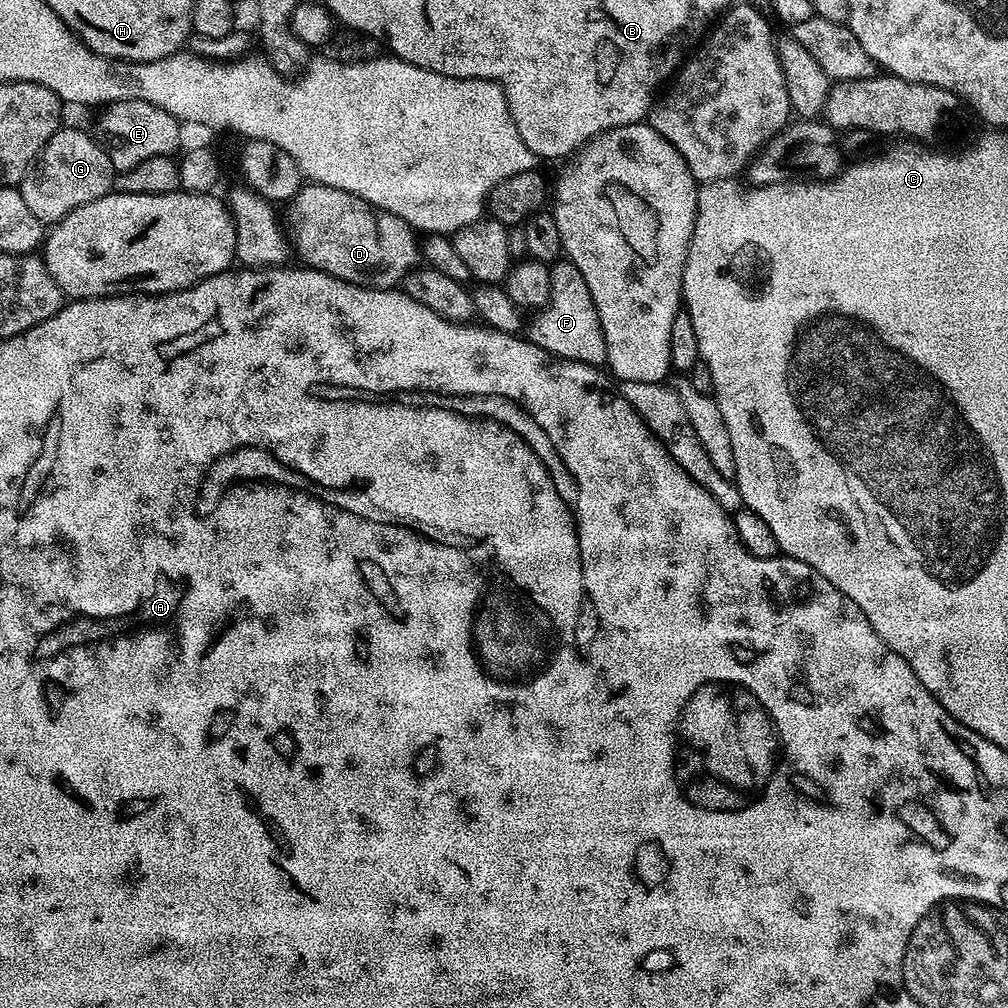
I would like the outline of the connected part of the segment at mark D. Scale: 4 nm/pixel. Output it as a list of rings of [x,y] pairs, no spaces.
[[[308,182],[301,187],[300,193],[292,199],[287,208],[288,216],[292,219],[290,232],[295,247],[297,244],[304,255],[303,263],[342,282],[378,290],[399,289],[421,263],[418,242],[416,246],[418,236],[410,225],[402,223],[396,216],[387,217],[390,231],[396,232],[400,228],[400,244],[404,247],[404,252],[387,252],[384,249],[384,240],[380,237],[381,217],[377,209],[346,190]]]

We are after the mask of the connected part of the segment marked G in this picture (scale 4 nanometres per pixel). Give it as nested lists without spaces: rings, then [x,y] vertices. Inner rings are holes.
[[[61,127],[52,135],[50,142],[46,142],[36,163],[18,185],[22,202],[26,202],[45,226],[58,223],[66,218],[66,214],[78,210],[78,206],[86,206],[86,202],[94,202],[113,191],[114,169],[110,158],[89,133],[88,136],[76,128]]]

